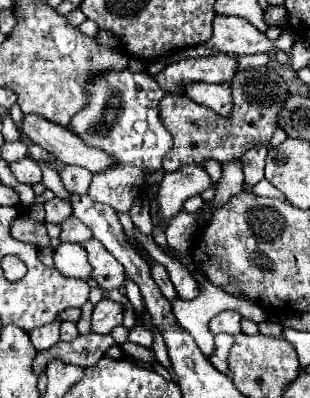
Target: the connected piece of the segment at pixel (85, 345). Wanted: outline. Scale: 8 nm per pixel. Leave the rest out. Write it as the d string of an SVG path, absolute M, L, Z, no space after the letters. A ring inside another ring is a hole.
M80 334L72 342L58 342L48 352L38 352L34 360L34 372L40 374L54 358L60 358L62 362L72 362L78 366L94 366L112 344L114 344L112 336Z

